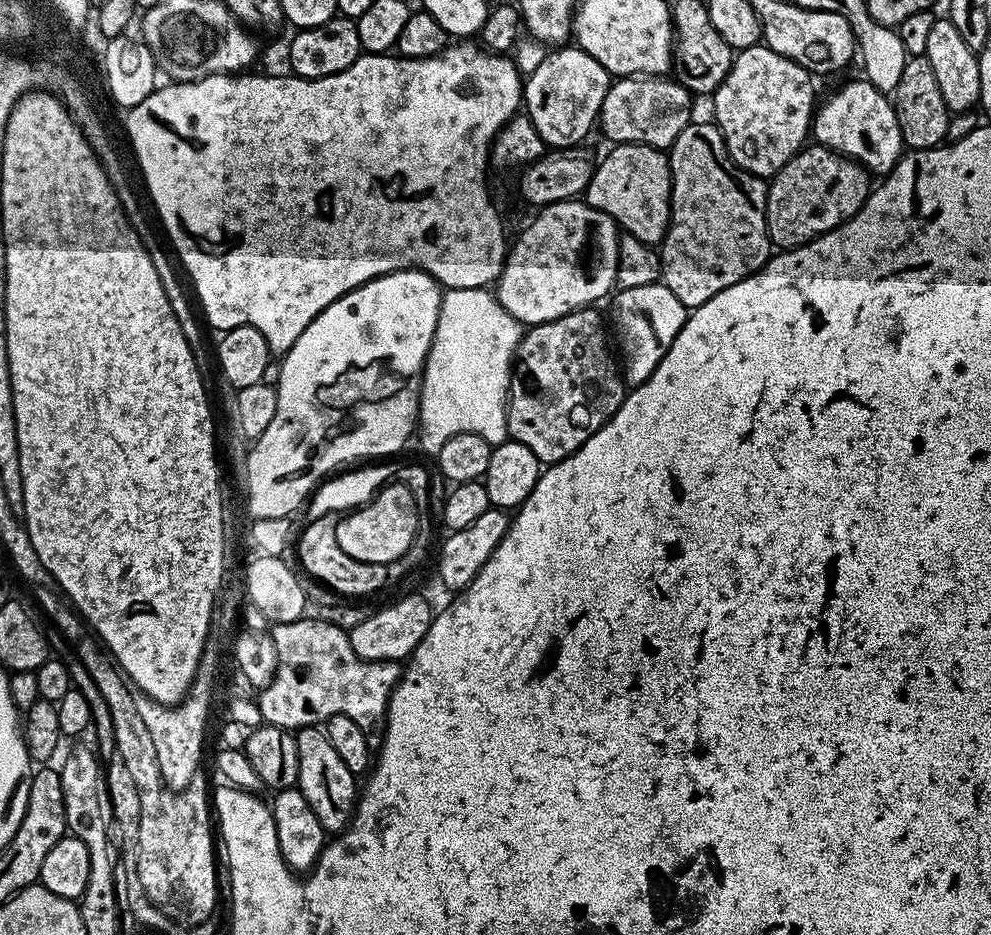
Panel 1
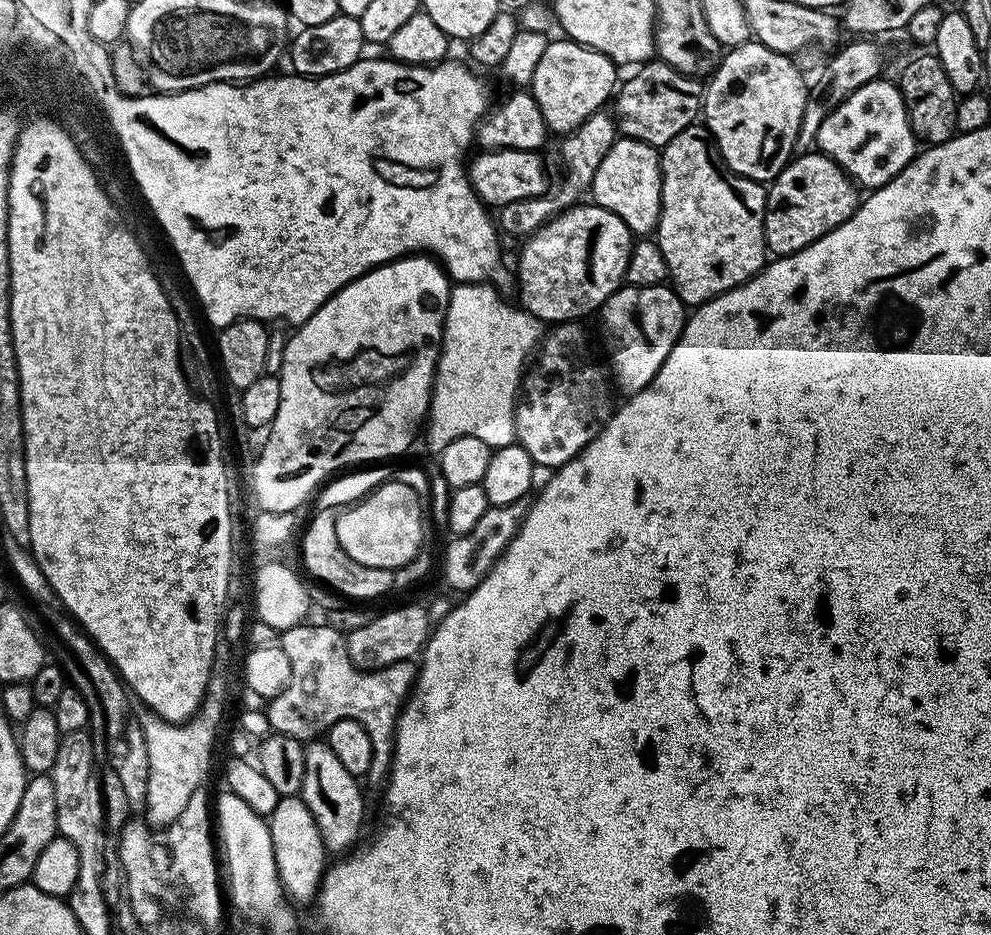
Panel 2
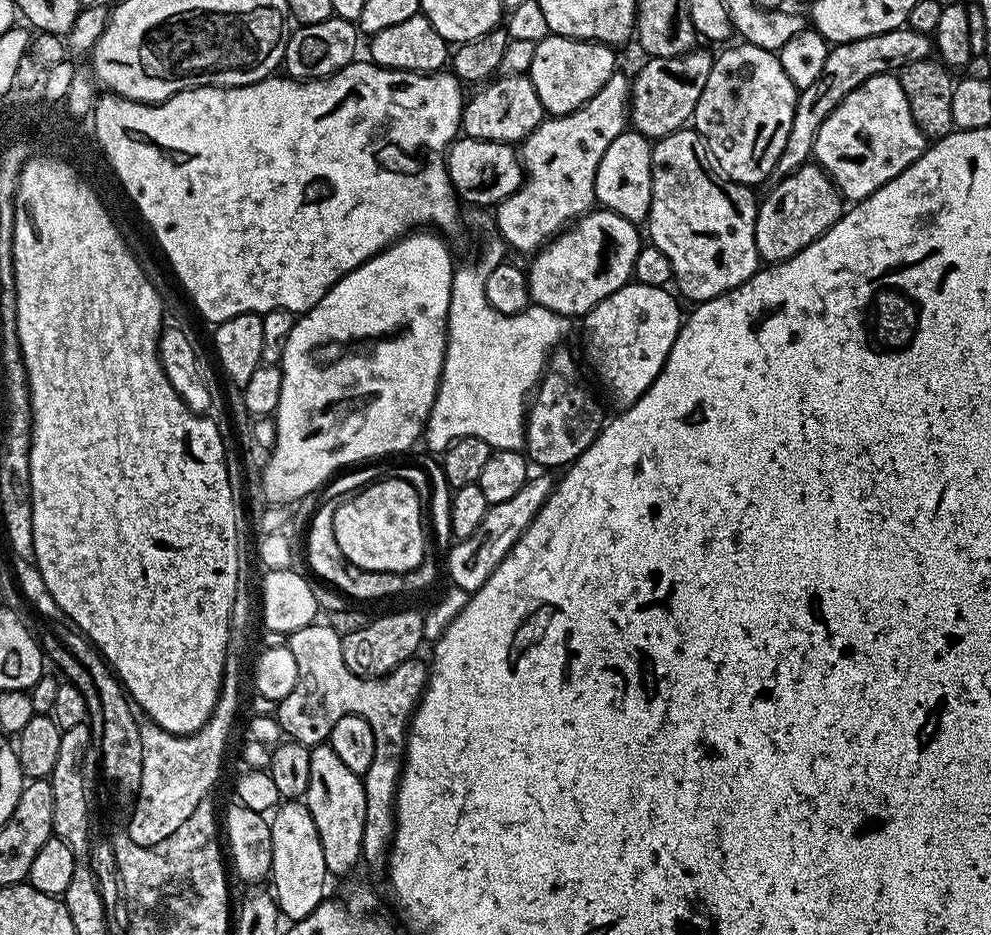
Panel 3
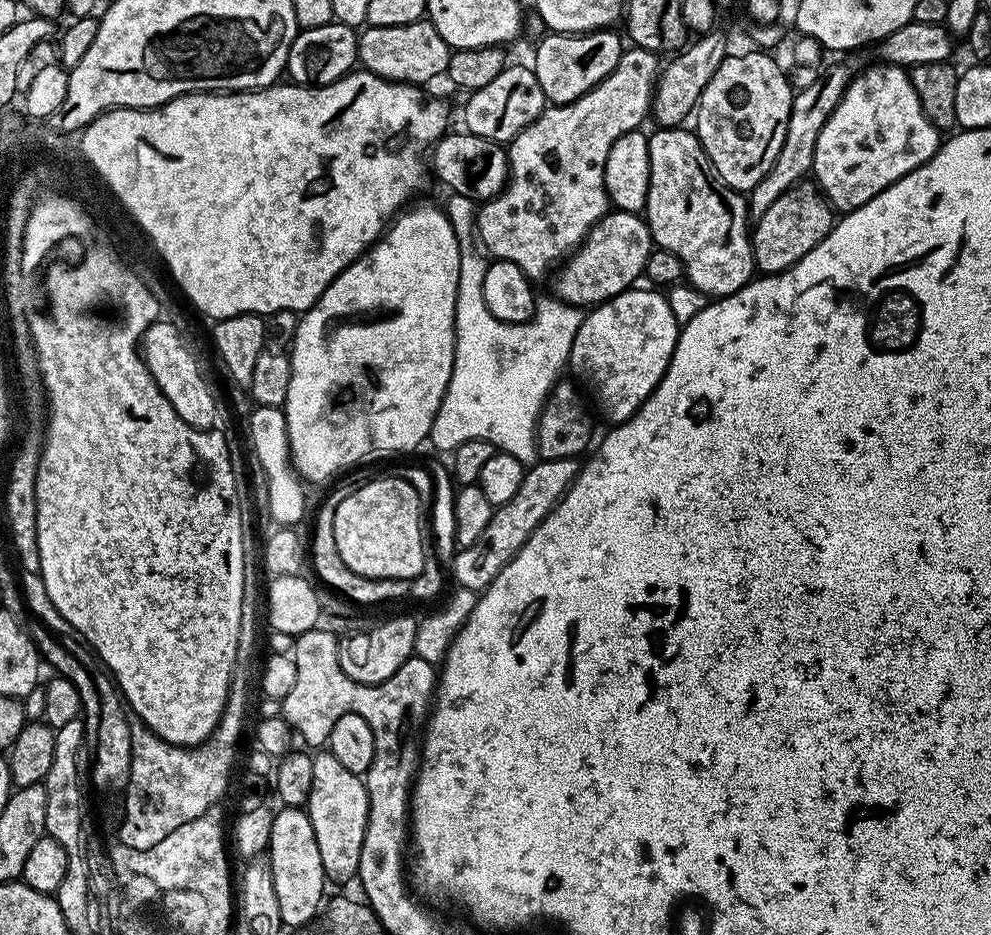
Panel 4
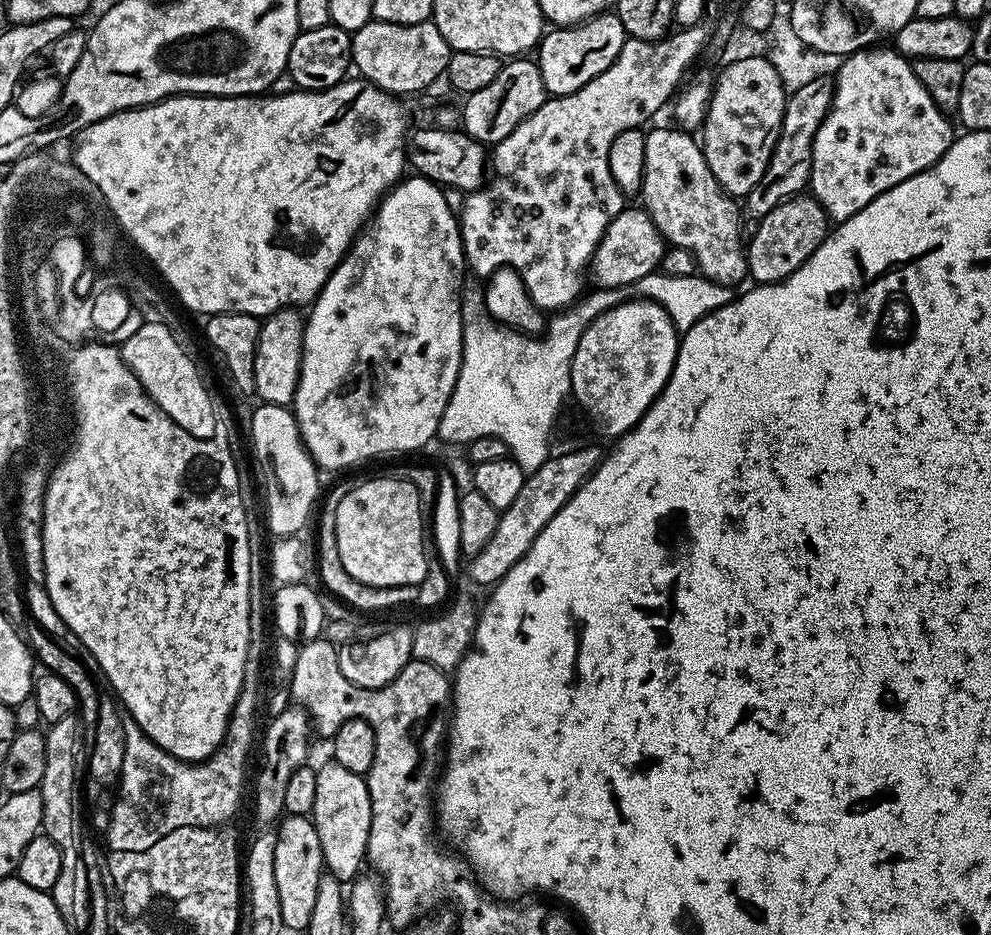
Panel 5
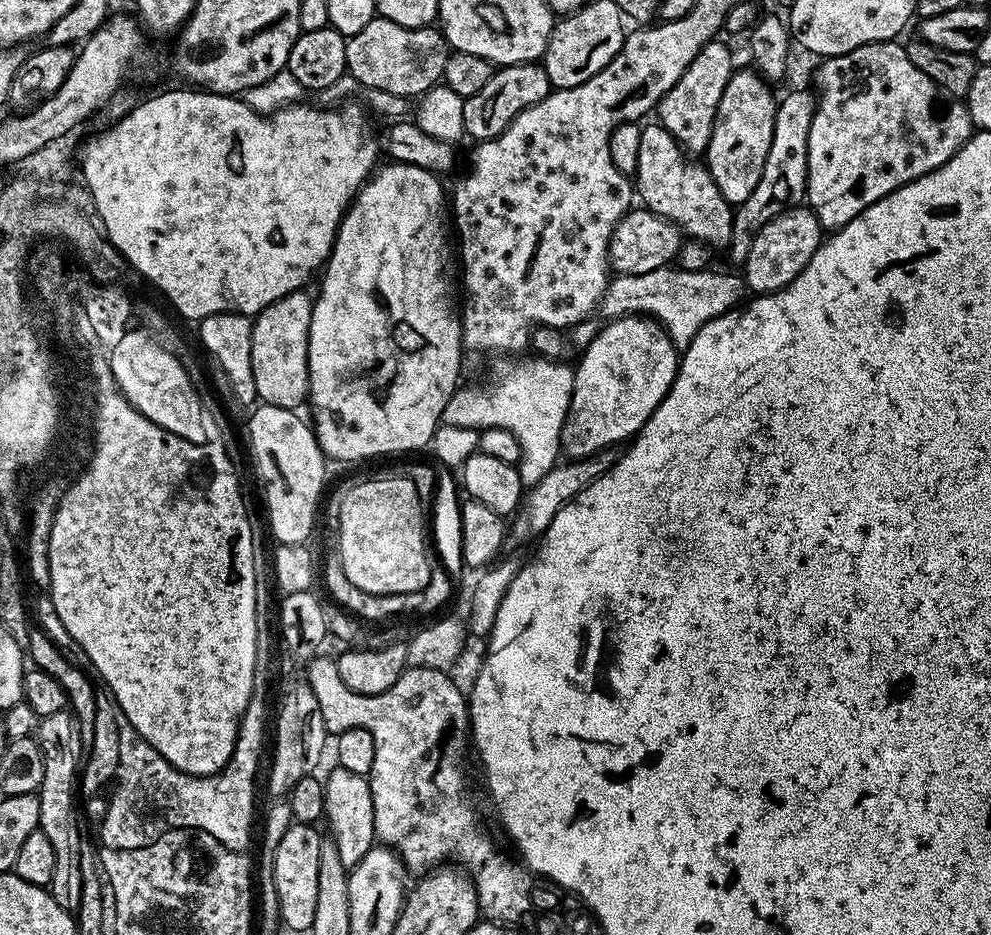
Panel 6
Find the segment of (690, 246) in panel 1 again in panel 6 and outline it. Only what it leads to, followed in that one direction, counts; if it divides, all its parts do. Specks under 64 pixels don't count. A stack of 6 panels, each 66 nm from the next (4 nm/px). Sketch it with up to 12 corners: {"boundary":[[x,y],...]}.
{"boundary":[[658,122],[634,188],[685,237],[731,245],[733,205]]}

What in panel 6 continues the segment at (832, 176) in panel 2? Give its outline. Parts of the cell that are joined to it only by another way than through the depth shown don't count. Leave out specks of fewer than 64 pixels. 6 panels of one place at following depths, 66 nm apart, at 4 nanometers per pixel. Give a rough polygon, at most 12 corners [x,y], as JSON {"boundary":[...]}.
{"boundary":[[811,208],[762,226],[742,261],[753,293],[776,292],[814,258]]}

